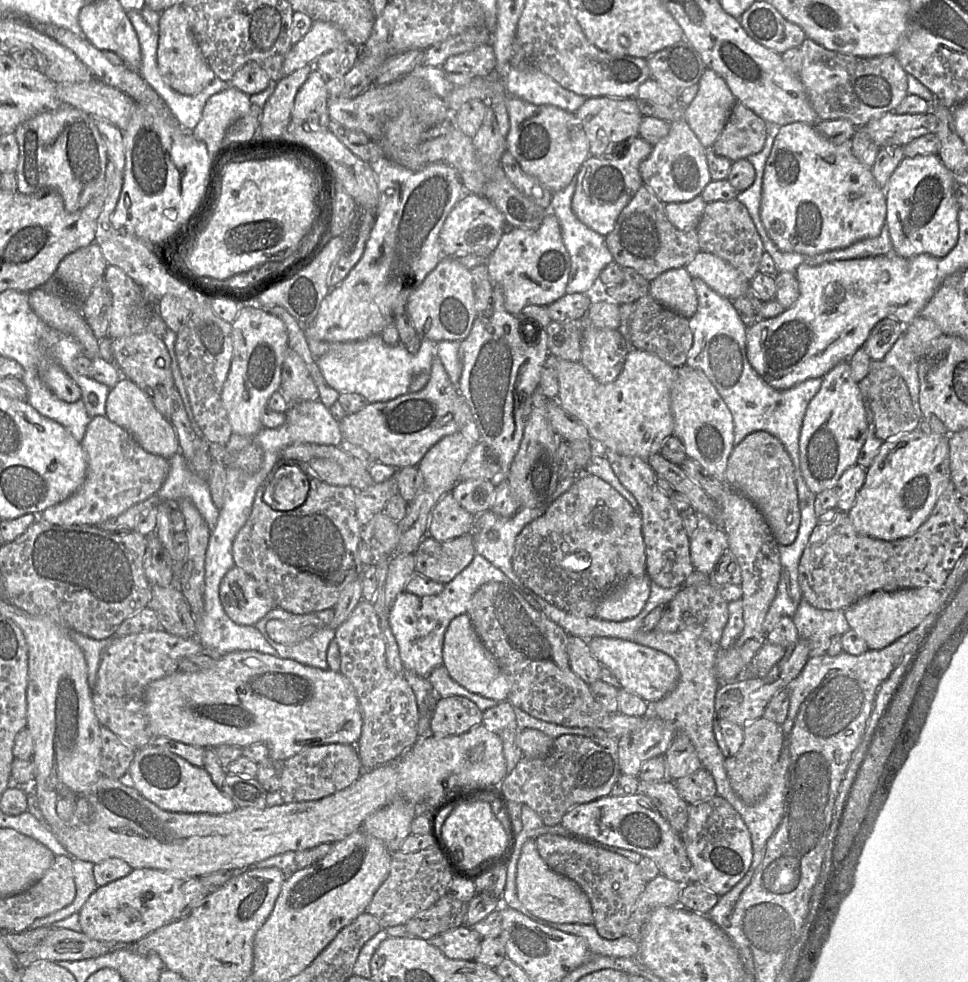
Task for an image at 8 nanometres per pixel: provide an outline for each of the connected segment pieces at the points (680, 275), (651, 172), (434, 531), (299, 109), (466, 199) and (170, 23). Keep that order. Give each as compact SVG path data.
M686 268L665 271L649 283L648 294L665 307L690 319L698 307L692 279Z
M684 118L670 123L668 135L653 146L651 154L641 162L639 170L643 185L646 185L663 204L690 201L700 196L712 180L706 148Z
M449 492L434 506L428 523L428 535L438 542L471 534L476 517L465 510Z
M314 69L295 97L292 120L303 121L310 129L328 129L331 121L328 97L321 73Z
M467 193L454 206L445 220L439 236L443 256L461 257L475 254L488 258L508 229L504 215L486 197Z
M174 5L161 13L157 64L164 82L184 95L201 93L216 77L194 36L183 5Z

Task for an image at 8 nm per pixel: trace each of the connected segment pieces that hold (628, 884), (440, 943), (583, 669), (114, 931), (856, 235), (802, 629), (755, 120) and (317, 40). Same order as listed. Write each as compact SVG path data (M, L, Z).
M542 834L536 840L538 854L554 872L575 881L587 894L593 912L593 925L598 934L615 940L624 934L625 926L646 883L636 863L585 839L571 839L560 835Z
M461 925L438 934L427 942L449 959L475 961L481 940L472 928Z
M569 636L567 654L572 671L586 684L600 679L602 665L593 656L587 640Z
M132 869L125 877L98 887L78 912L81 932L115 944L133 944L162 926L181 919L184 880L157 869Z
M794 122L780 126L775 137L771 153L766 161L763 183L760 216L762 223L775 245L783 252L795 252L809 256L822 254L836 249L846 248L861 240L874 238L881 233L886 223L887 202L885 189L876 182L871 167L862 164L853 154L848 144L834 144L822 136L812 124Z
M803 597L792 620L799 640L808 644L809 657L827 654L832 637L850 629L844 610L818 609Z
M736 101L713 150L734 162L760 152L766 138L767 123Z
M313 21L308 33L287 54L283 63L285 77L305 66L314 65L323 54L346 42L346 36L335 24Z

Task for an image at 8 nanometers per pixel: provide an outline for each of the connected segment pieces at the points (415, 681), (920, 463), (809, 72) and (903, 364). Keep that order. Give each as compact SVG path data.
M476 553L472 562L463 571L444 584L441 593L417 596L403 591L393 602L389 613L389 625L399 647L404 666L403 675L416 696L419 713L431 713L432 716L436 702L440 698L427 676L435 668L443 665L442 648L447 627L455 617L467 614L474 593L487 582L514 586L501 570Z
M918 428L897 434L883 441L879 452L866 469L866 478L854 504L847 512L855 530L884 541L913 535L932 512L939 495L950 482L949 434L925 433Z
M806 38L800 46L800 80L819 120L849 120L858 127L893 112L908 95L907 75L895 55L857 57L828 50Z
M900 336L891 350L883 358L884 362L893 367L903 378L908 388L915 414L921 418L919 407L918 361L905 344L904 336Z

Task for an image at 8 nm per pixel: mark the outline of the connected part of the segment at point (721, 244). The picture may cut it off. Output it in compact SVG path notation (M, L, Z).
M737 199L706 203L695 230L701 251L727 261L749 281L759 272L764 244L747 208Z

